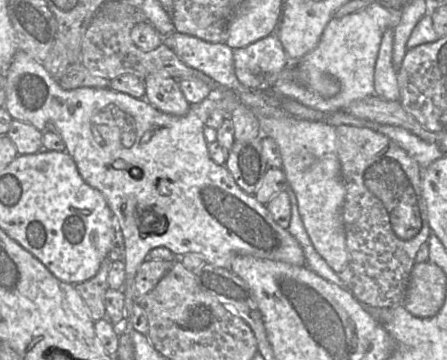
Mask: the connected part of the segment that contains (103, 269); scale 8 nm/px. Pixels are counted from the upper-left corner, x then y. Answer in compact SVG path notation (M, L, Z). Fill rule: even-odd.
M107 256L93 278L75 285L95 322L107 318L104 298L106 291L110 288L107 278L112 263L111 257Z

